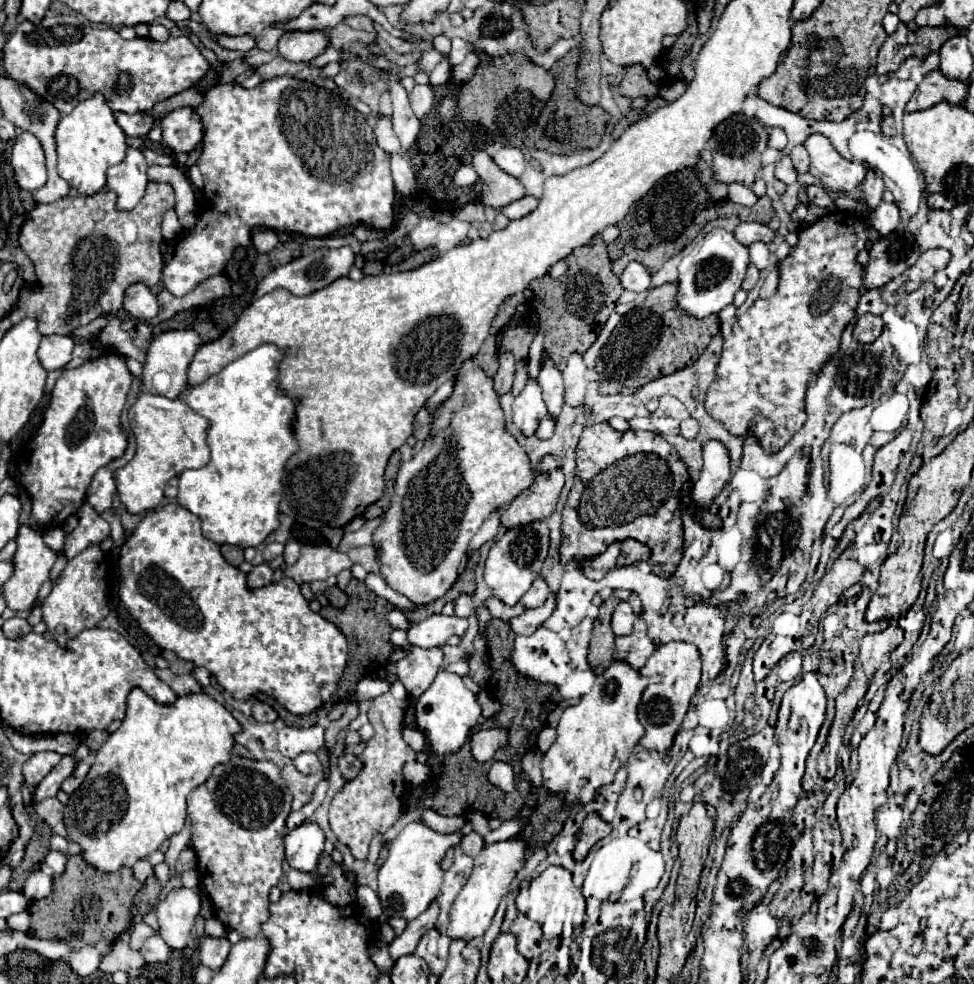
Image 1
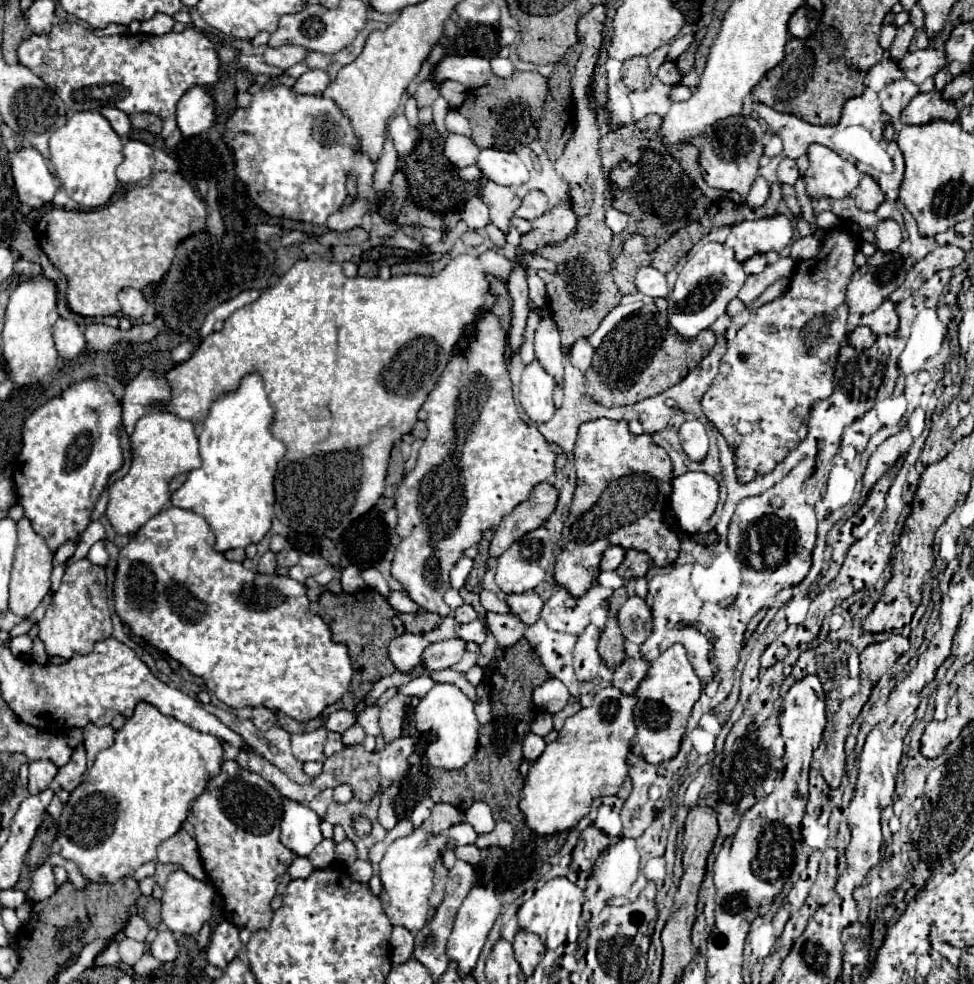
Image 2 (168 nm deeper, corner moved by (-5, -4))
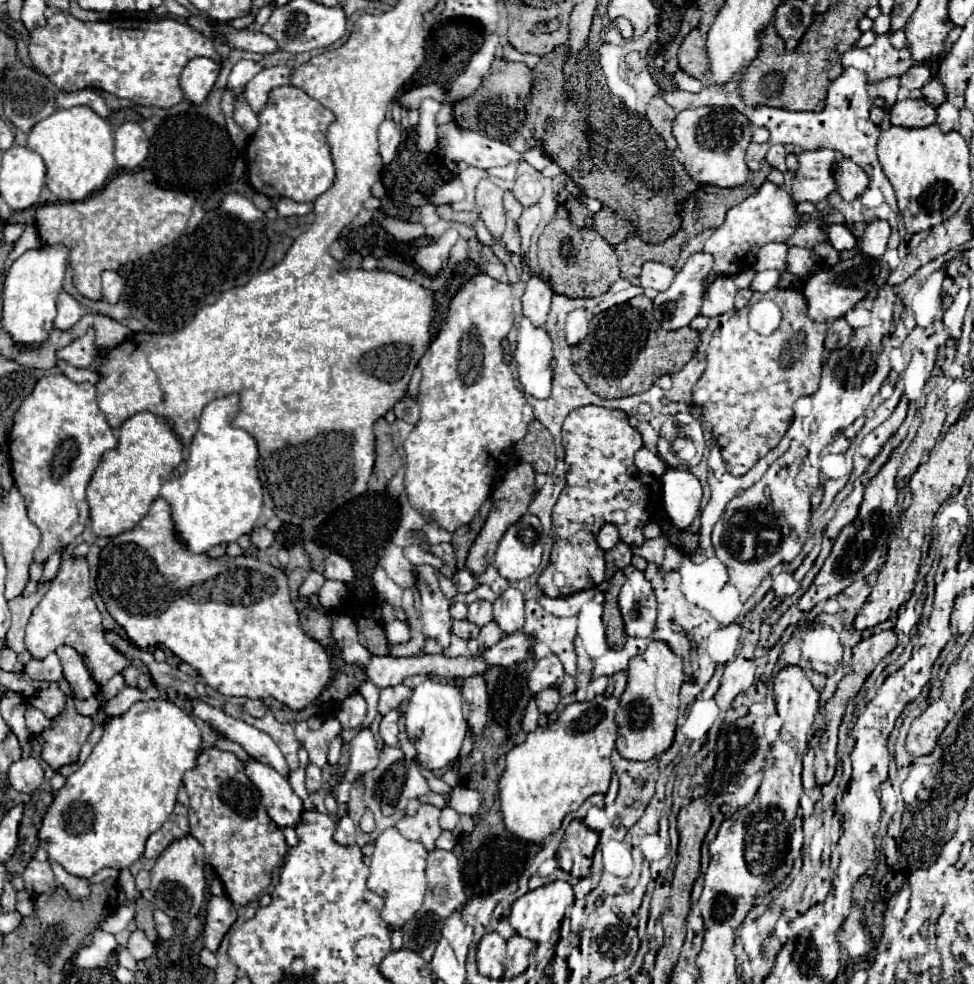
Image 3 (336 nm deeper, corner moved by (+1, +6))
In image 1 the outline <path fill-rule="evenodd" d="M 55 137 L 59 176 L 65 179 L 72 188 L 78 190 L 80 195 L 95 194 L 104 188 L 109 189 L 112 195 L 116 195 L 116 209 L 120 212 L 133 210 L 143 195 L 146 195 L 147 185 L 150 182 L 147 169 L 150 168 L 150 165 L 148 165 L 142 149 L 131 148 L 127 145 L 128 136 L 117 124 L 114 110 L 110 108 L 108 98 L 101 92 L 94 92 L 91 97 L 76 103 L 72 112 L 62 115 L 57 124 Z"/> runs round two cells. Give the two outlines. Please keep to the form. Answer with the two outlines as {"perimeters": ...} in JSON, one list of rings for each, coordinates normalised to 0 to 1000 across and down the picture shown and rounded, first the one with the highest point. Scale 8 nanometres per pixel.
{"perimeters":[[[[100,92],[93,99],[78,105],[75,113],[59,126],[57,147],[60,157],[59,174],[63,181],[82,198],[103,195],[109,190],[109,173],[127,163],[132,148],[131,138],[120,126],[117,112],[113,110],[111,100]]],[[[132,149],[126,164],[109,173],[109,192],[119,198],[119,212],[123,215],[137,213],[150,198],[154,183],[152,168],[146,151]]]]}

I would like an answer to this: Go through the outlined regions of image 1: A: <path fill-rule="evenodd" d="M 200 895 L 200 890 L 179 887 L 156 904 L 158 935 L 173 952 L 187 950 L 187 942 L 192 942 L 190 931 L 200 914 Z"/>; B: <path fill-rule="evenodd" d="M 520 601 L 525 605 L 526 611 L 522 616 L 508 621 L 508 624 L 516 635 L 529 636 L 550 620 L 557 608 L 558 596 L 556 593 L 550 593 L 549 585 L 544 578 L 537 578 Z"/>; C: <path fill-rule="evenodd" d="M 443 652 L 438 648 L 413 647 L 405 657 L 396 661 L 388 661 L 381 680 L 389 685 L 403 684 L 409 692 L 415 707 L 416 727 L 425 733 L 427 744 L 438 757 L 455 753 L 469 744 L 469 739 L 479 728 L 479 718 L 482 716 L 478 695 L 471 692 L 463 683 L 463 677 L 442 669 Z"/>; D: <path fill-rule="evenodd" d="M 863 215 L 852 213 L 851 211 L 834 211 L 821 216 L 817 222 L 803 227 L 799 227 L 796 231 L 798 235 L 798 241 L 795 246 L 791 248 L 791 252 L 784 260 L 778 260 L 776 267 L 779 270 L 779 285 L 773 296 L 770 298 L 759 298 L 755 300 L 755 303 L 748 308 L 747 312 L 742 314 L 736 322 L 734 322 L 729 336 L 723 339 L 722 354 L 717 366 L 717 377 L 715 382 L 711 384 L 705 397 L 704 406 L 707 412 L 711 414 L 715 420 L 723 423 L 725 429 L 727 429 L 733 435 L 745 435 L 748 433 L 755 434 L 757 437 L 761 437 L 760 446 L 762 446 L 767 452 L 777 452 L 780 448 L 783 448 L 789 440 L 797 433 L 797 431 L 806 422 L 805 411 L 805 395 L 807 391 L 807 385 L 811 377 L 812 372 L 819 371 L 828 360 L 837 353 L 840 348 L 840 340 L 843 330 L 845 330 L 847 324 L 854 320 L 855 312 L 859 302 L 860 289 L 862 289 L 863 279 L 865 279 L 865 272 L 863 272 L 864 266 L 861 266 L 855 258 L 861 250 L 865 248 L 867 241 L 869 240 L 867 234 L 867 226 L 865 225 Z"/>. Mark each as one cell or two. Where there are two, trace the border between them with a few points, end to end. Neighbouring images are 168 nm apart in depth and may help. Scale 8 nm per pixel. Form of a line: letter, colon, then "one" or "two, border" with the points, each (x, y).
A: one
B: two, border (550, 593), (540, 605), (526, 609)
C: two, border (441, 669), (429, 685), (414, 701)
D: one

